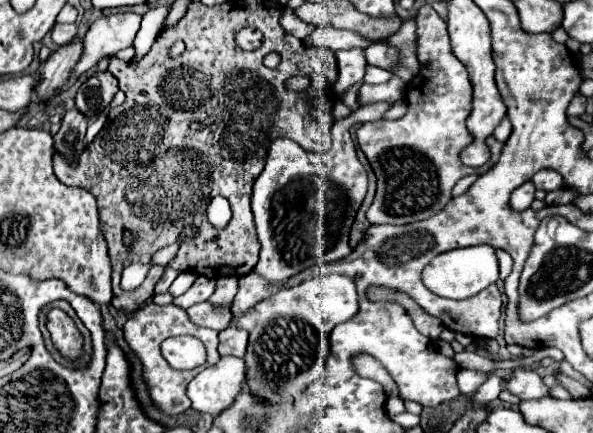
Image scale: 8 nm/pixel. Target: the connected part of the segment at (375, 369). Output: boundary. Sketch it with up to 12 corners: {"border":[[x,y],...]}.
{"border":[[366,353],[354,357],[362,377],[376,379],[386,395],[396,397],[398,387],[388,371]]}

